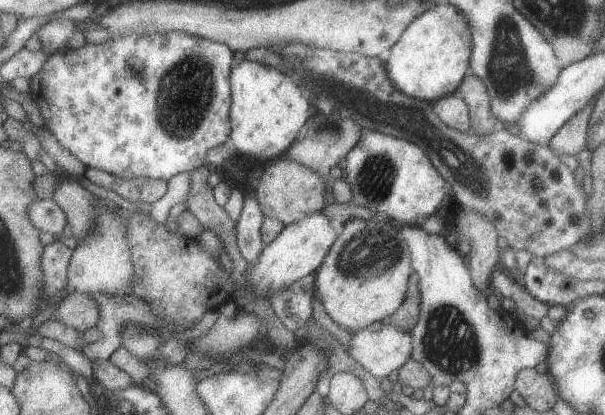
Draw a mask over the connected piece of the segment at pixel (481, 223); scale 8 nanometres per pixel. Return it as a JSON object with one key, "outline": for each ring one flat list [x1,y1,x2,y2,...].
{"outline":[[461,207,454,219,456,226,447,231,454,232,459,238,468,239,470,250,466,258,471,280,475,288,487,297,492,293,491,273,499,260,500,247,496,230,482,214,464,207]]}

